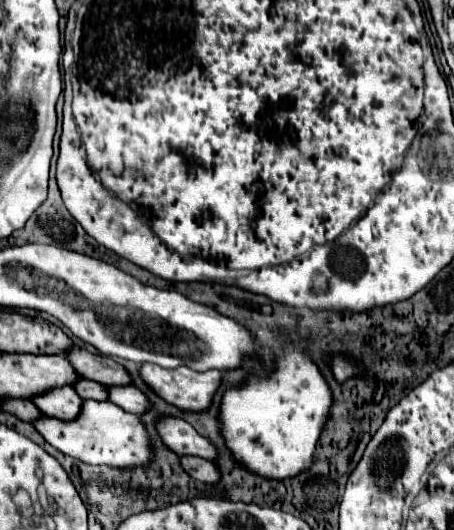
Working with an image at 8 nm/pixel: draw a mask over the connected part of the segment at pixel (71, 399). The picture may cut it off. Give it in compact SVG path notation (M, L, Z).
M59 387L45 395L33 399L33 403L45 411L45 415L55 419L77 419L77 411L81 411L83 399L77 395L73 387Z

